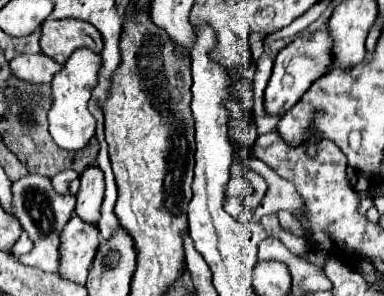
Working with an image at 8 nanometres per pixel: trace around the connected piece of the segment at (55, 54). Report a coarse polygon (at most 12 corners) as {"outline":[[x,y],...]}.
{"outline":[[80,19],[42,25],[40,47],[66,63],[78,47],[102,51],[100,31]]}

